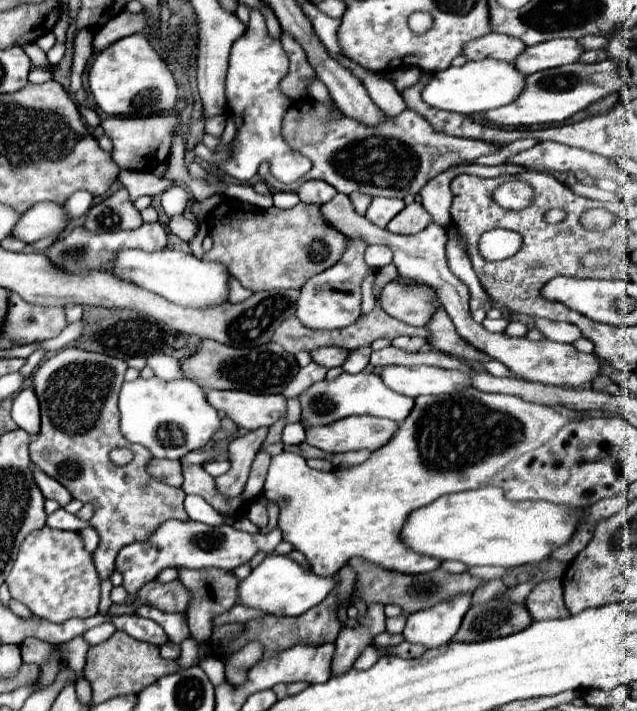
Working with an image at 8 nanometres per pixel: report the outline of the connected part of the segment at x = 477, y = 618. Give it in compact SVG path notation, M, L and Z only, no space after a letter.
M505 592L495 596L493 600L485 604L473 606L463 622L457 634L453 636L455 642L483 642L493 638L511 636L515 632L521 632L533 622L525 602L511 602Z

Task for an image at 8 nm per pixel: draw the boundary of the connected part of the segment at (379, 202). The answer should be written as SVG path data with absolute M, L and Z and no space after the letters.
M373 198L373 202L367 208L367 218L377 224L379 228L385 228L389 224L389 220L399 214L405 208L403 200L395 200L395 198Z

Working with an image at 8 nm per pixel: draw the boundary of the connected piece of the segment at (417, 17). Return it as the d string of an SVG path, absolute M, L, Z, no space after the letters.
M415 12L409 18L409 26L413 32L425 32L431 26L431 16L427 12Z

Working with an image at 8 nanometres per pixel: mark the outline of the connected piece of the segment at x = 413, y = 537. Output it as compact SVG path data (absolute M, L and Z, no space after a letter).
M485 486L477 490L457 492L457 494L445 494L437 498L435 502L413 510L405 524L401 540L407 548L413 552L419 552L423 556L439 558L439 560L459 560L467 566L521 566L521 564L535 564L547 558L557 546L565 544L573 530L575 530L575 512L577 508L563 508L551 502L543 500L527 500L527 502L511 502L505 498L501 488Z

